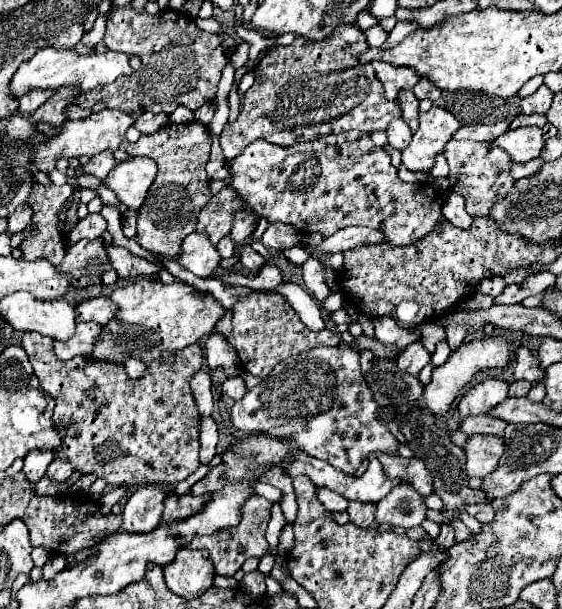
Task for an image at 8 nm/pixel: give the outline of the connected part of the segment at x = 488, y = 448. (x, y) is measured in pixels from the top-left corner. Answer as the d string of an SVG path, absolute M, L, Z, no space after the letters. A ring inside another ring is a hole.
M472 434L462 450L466 454L466 474L484 478L496 470L498 458L504 452L504 440L500 436Z

